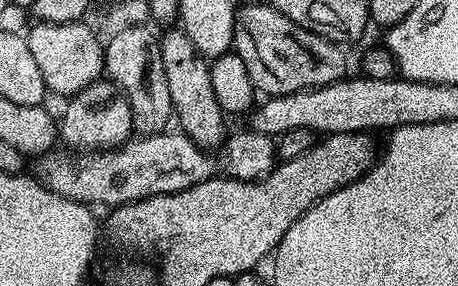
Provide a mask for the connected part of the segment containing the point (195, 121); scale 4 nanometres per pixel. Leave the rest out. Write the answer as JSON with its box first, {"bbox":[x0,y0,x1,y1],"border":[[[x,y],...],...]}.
{"bbox":[159,29,225,149],"border":[[[182,29],[168,31],[159,36],[162,53],[162,69],[166,69],[166,86],[170,88],[170,101],[175,122],[180,122],[179,130],[188,139],[205,149],[213,149],[225,142],[225,111],[218,105],[218,97],[214,97],[214,85],[210,82],[210,63],[200,50],[190,41],[190,37]]]}

